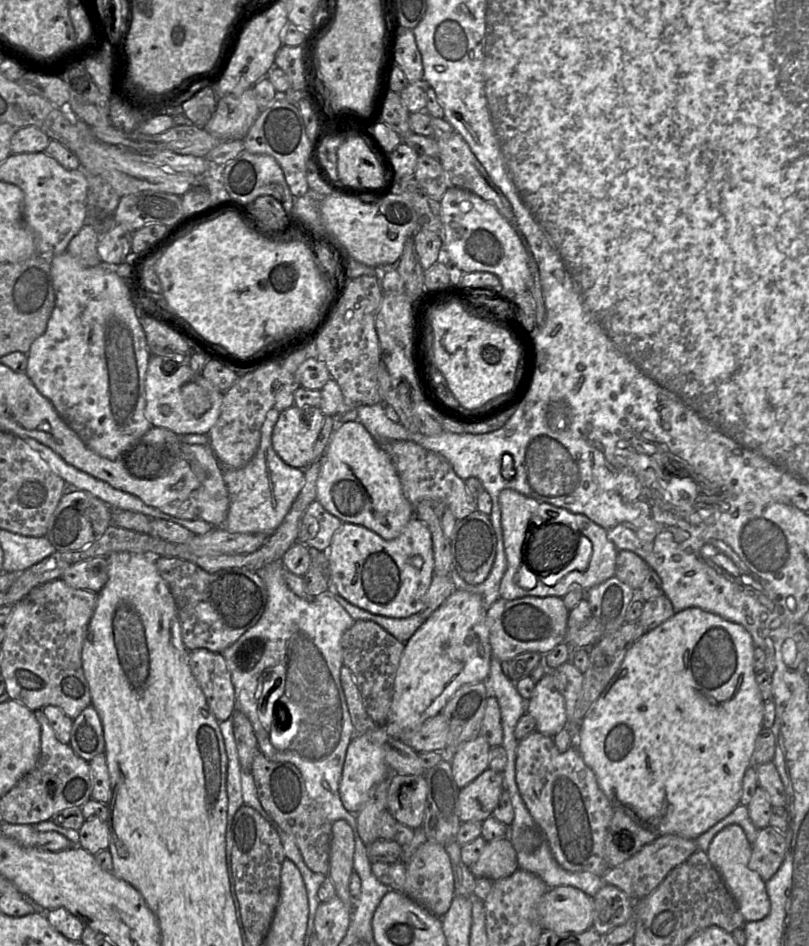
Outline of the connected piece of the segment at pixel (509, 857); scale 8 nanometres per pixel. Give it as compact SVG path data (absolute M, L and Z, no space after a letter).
M508 838L487 842L475 864L470 867L475 878L492 881L507 878L518 869L516 851Z

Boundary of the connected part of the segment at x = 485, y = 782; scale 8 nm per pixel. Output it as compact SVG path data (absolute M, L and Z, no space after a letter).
M490 768L460 789L459 815L461 822L484 822L492 815L503 790L503 773L495 772Z

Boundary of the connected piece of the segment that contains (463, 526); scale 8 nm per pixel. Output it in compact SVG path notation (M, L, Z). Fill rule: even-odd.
M476 510L467 517L458 520L452 534L450 544L452 553L452 571L457 572L469 585L481 584L488 577L496 557L497 537L489 516L481 513L479 510Z

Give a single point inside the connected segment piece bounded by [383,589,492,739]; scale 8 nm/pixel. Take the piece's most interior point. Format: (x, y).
(452, 648)

